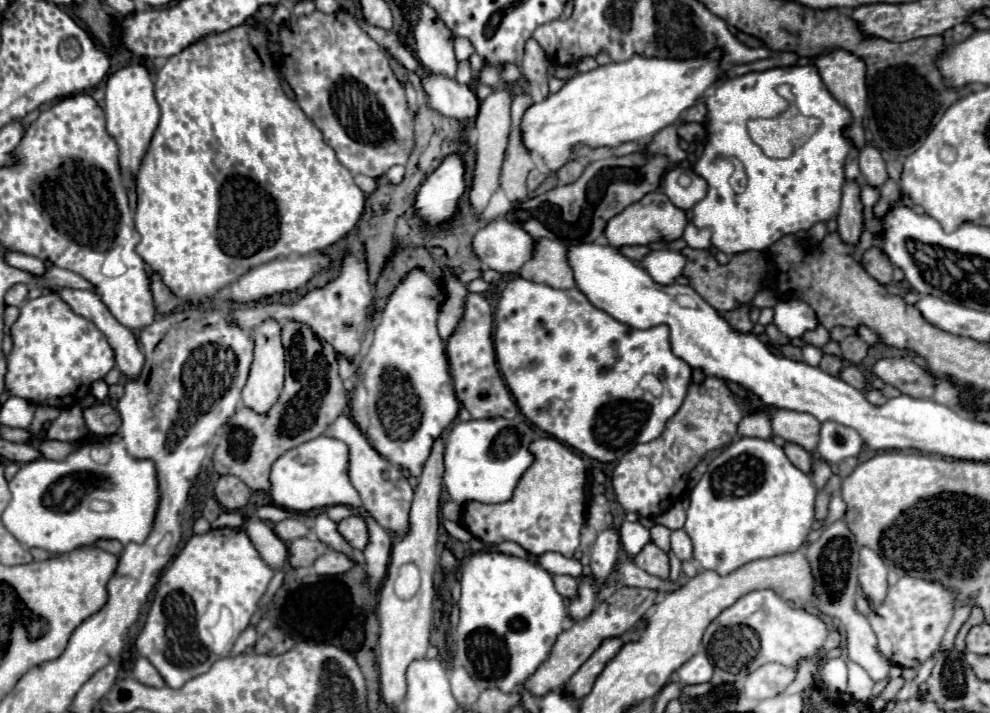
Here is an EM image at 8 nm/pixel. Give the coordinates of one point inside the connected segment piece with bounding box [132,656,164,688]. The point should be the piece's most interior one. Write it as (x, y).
(142, 670)

